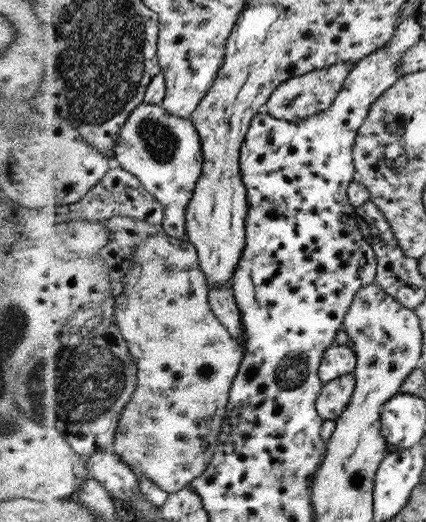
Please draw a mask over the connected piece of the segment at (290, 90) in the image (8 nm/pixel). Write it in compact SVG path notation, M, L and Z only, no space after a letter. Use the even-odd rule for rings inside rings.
M337 63L328 66L325 69L312 71L301 77L293 77L291 80L284 82L276 93L268 101L265 111L275 118L289 122L301 121L315 114L320 114L328 108L331 108L333 101L344 86L349 73L354 69L355 63Z

